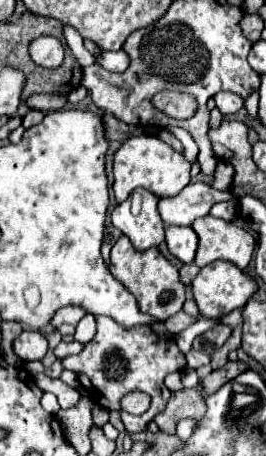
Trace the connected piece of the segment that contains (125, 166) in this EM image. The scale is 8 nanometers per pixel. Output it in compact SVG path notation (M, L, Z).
M136 135L126 139L116 151L114 151L114 195L116 201L122 203L128 199L128 195L142 187L152 191L158 197L170 197L172 191L182 191L190 183L190 163L186 157L178 151L174 151L170 145L160 141L152 135Z

